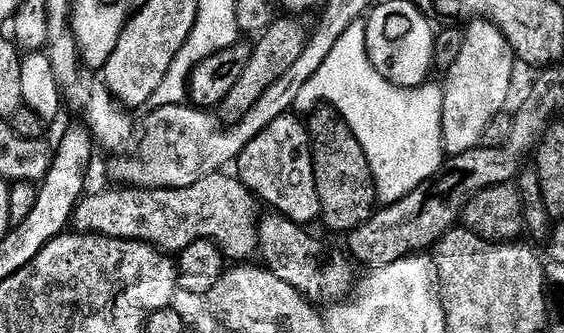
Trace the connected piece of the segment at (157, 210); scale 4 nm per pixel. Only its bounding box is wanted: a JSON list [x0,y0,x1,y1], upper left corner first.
[72,171,258,262]

